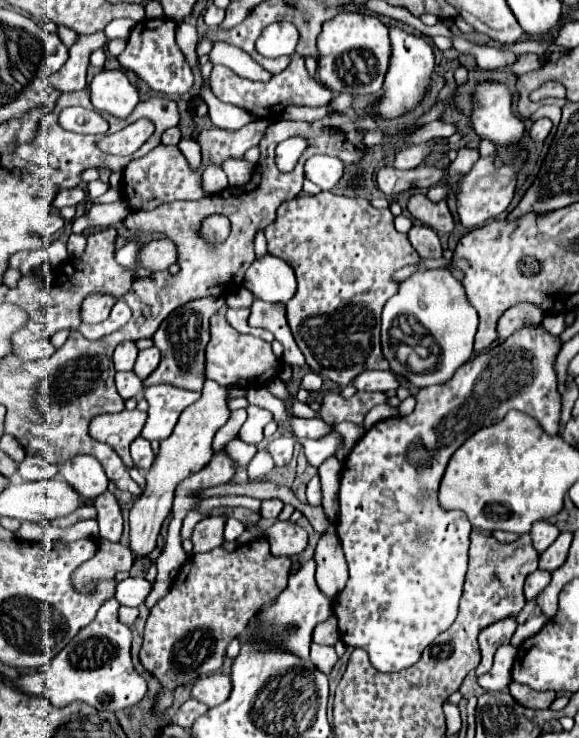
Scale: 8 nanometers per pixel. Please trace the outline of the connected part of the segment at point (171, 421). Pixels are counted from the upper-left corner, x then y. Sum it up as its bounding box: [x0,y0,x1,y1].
[141,385,199,441]

